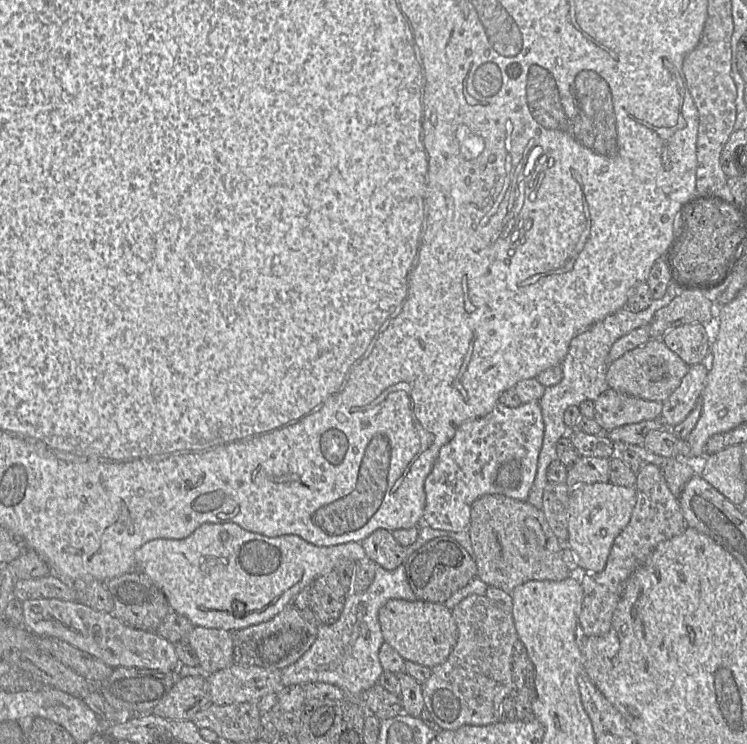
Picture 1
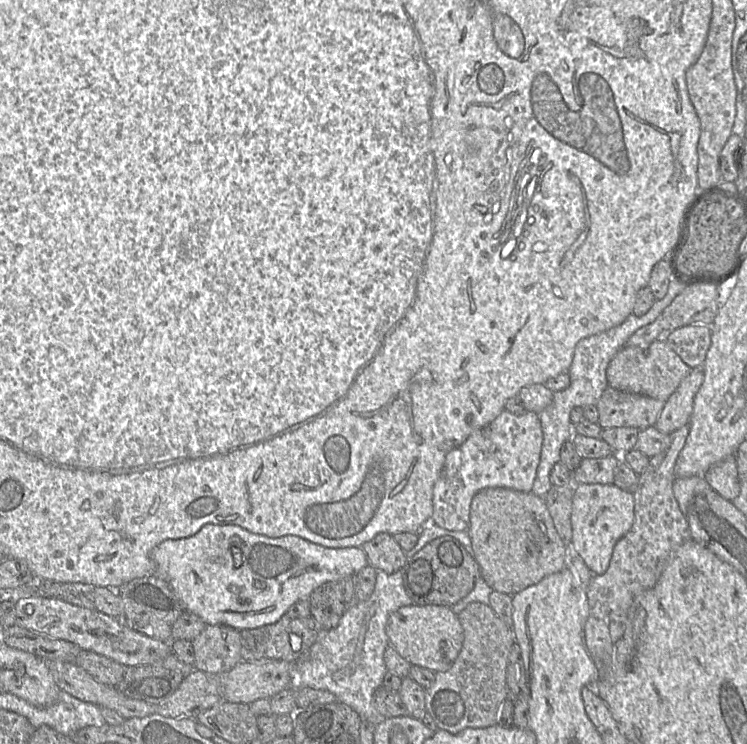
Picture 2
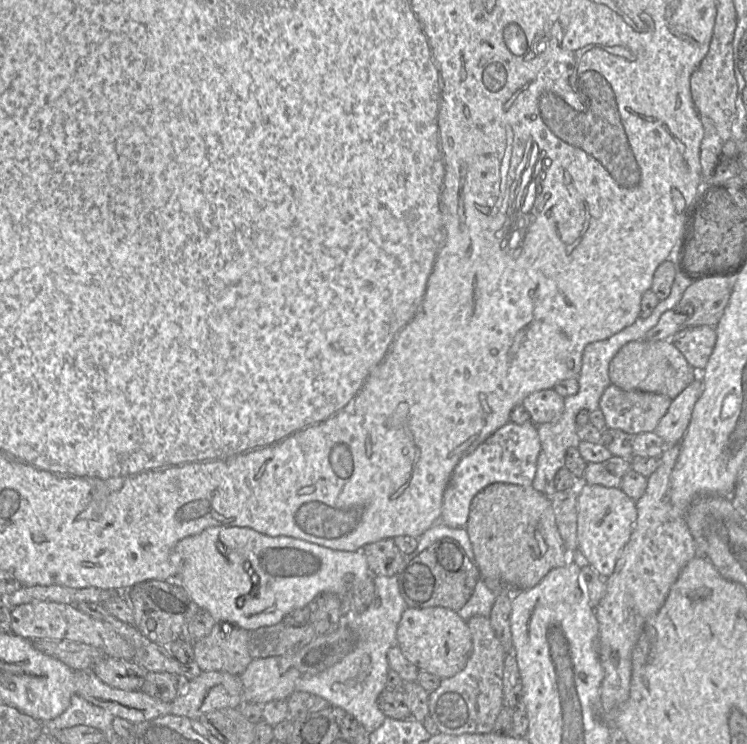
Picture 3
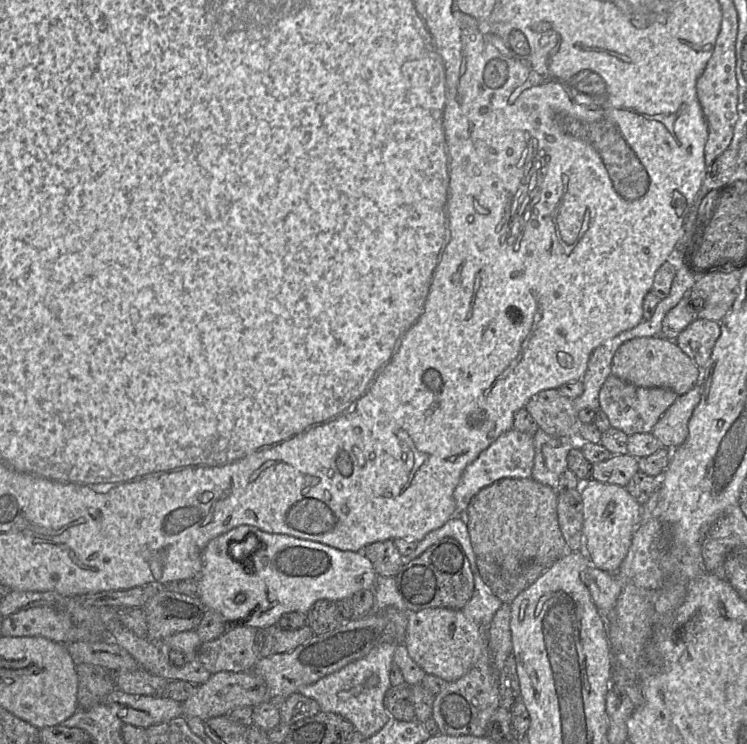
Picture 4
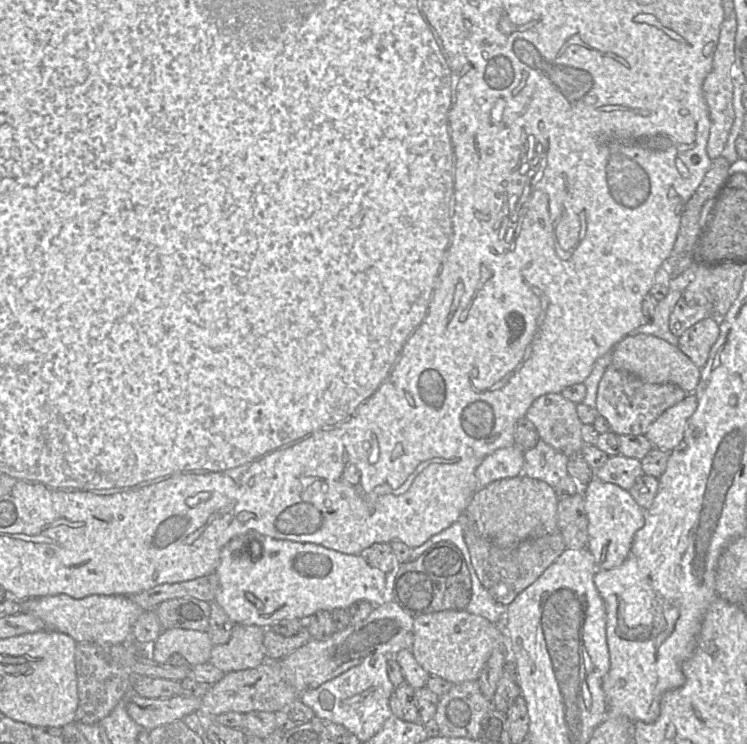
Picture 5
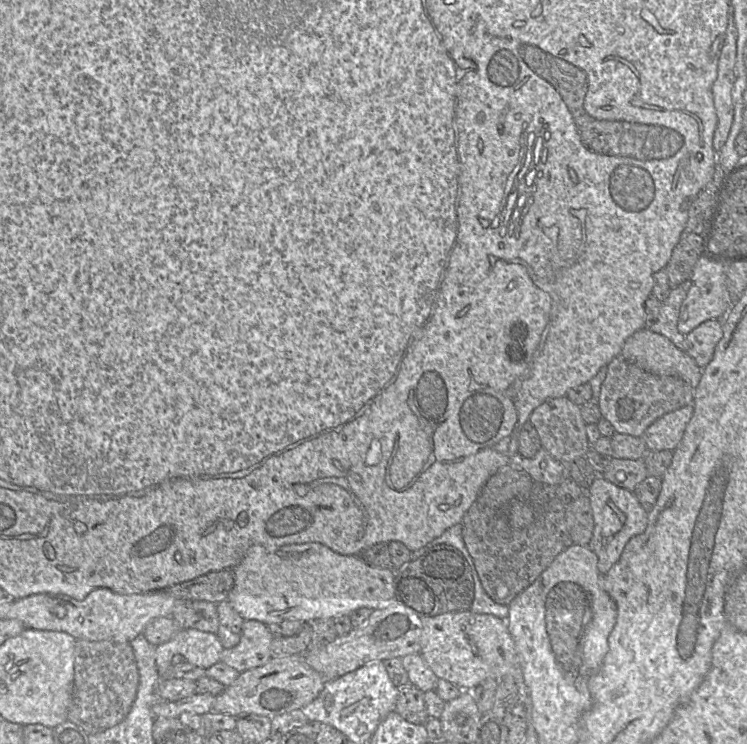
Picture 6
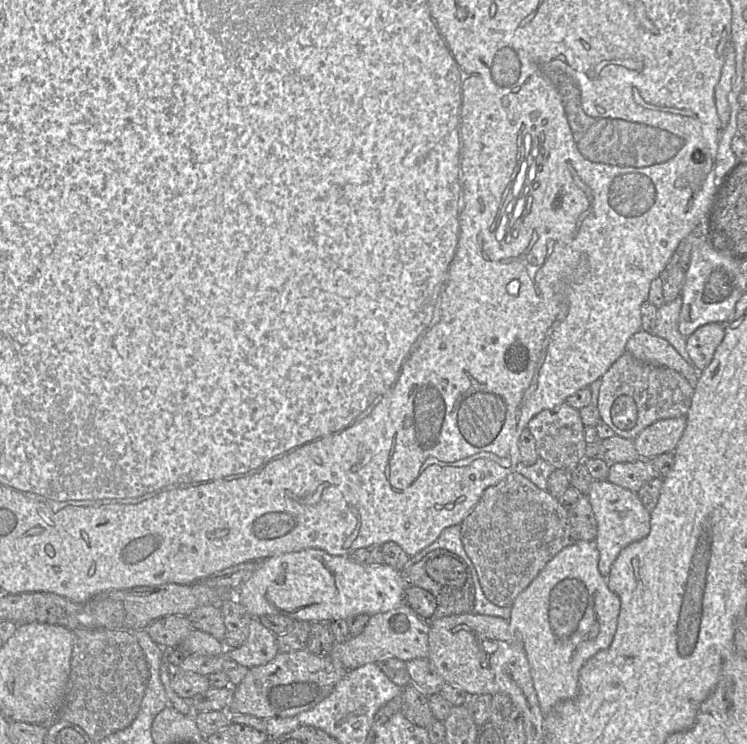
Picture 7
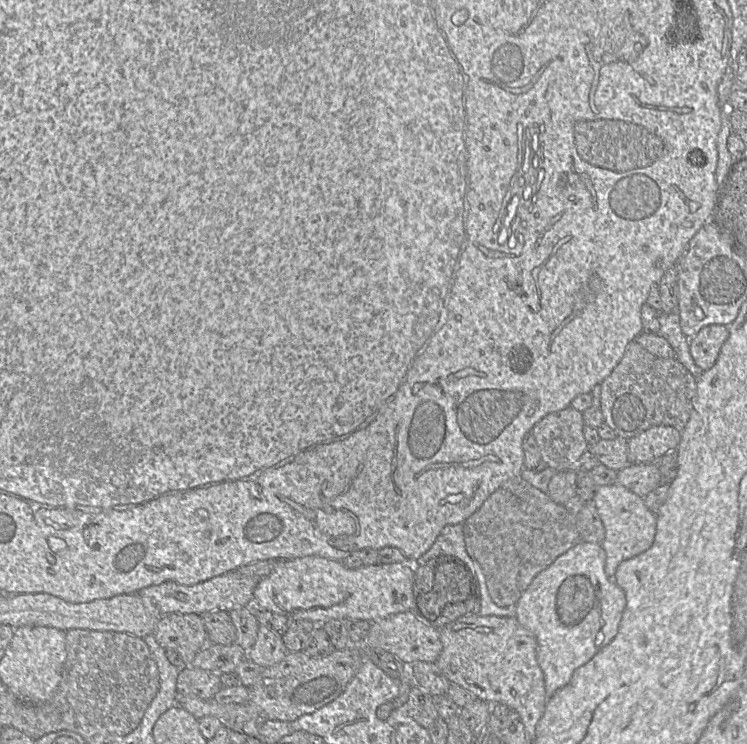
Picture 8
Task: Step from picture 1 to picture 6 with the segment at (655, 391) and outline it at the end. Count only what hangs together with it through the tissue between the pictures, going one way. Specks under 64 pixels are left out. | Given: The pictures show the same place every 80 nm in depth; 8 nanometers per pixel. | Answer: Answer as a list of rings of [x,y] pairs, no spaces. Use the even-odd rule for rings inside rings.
[[[647,328],[629,336],[619,356],[653,374],[681,378],[693,389],[702,376],[702,369],[691,356],[662,334]]]

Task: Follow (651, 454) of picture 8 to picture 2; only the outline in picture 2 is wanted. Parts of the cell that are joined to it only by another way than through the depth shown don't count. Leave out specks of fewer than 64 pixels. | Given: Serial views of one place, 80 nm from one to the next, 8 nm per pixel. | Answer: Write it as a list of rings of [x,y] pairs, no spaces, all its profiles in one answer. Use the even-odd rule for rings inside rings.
[[[701,368],[692,369],[665,402],[654,425],[660,432],[670,435],[689,424],[694,398],[704,380]]]

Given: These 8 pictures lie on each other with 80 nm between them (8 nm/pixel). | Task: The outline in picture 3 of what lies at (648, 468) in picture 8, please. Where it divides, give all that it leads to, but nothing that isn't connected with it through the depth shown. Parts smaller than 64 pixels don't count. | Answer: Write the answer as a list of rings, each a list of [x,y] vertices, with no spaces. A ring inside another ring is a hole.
[[[612,455],[603,462],[587,463],[580,483],[620,488],[623,476],[630,469],[630,459]]]

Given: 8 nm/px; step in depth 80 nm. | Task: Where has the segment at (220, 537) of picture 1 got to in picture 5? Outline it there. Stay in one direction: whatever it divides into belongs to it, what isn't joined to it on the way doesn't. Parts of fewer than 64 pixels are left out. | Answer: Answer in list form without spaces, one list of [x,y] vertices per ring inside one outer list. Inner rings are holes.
[[[259,533],[255,535],[259,539],[248,537],[236,544],[239,539],[246,537],[238,536],[225,545],[215,570],[219,590],[213,602],[219,604],[235,624],[267,629],[287,618],[307,619],[319,610],[349,608],[360,600],[370,602],[373,608],[386,603],[386,574],[370,566],[360,554],[345,554],[315,543],[275,539]]]

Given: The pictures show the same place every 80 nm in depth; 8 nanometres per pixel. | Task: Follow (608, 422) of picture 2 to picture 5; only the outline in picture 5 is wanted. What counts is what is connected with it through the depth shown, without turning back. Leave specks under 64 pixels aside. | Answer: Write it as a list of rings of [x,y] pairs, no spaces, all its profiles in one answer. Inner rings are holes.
[[[609,366],[598,385],[596,409],[617,435],[644,435],[648,427],[668,408],[688,394],[675,384],[651,384],[625,371]]]

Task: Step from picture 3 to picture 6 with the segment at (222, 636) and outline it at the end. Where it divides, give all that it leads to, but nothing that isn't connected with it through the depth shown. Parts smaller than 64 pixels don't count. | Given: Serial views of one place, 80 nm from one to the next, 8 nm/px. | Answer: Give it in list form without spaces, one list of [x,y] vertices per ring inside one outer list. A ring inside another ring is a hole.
[[[244,620],[239,643],[232,648],[224,648],[220,661],[240,673],[262,666],[272,658],[272,638],[273,634],[266,624]]]

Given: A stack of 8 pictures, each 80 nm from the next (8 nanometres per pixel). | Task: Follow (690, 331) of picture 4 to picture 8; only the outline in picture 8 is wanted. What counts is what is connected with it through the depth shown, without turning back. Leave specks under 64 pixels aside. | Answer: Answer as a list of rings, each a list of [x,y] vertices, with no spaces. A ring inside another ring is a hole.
[[[712,324],[703,327],[693,338],[689,338],[690,353],[696,365],[703,371],[712,368],[728,336],[725,325]]]

